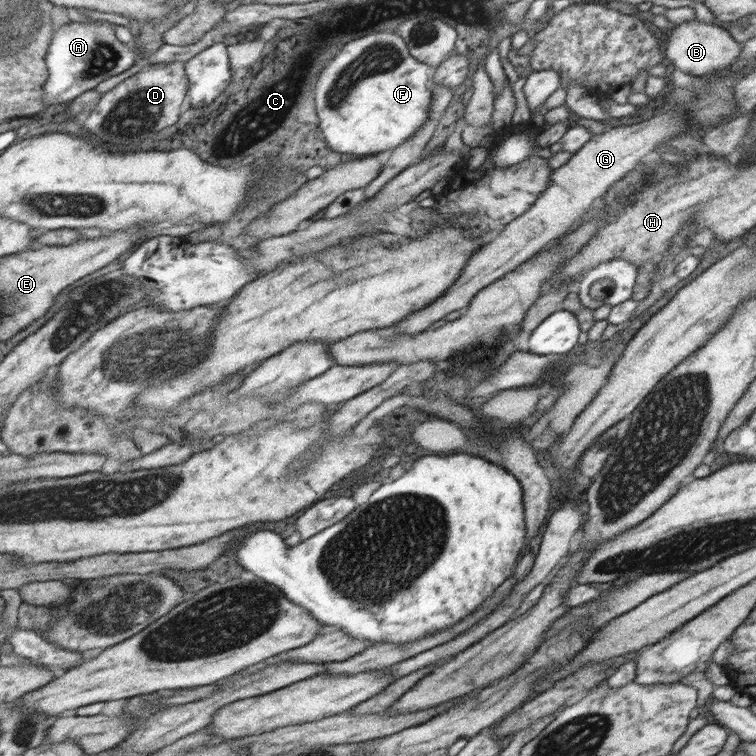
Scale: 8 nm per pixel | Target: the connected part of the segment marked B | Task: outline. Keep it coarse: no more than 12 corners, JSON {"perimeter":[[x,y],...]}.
{"perimeter":[[673,25],[667,63],[691,76],[730,66],[741,52],[727,29]]}

